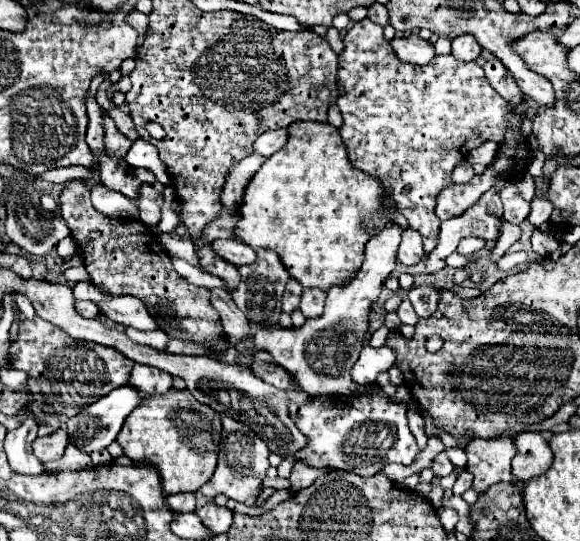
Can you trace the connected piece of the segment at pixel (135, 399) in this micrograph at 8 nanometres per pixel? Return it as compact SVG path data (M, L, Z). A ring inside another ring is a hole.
M125 385L125 387L117 387L117 391L111 391L105 399L99 399L97 403L83 407L79 415L75 415L67 421L67 435L69 435L71 443L87 455L91 455L93 451L105 449L109 443L115 441L117 433L123 427L123 421L141 401L143 401L143 395L135 387Z

